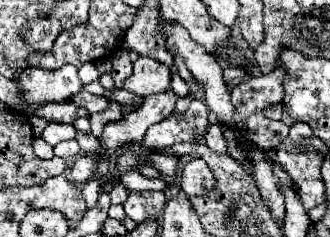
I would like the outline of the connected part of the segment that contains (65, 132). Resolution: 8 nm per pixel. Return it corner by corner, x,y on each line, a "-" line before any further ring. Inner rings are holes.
55,123
55,125
47,125
47,127
43,129
41,137
43,137
51,147
55,147
55,145
57,145
57,143
61,143
61,141
75,139
75,129
73,129
73,125

